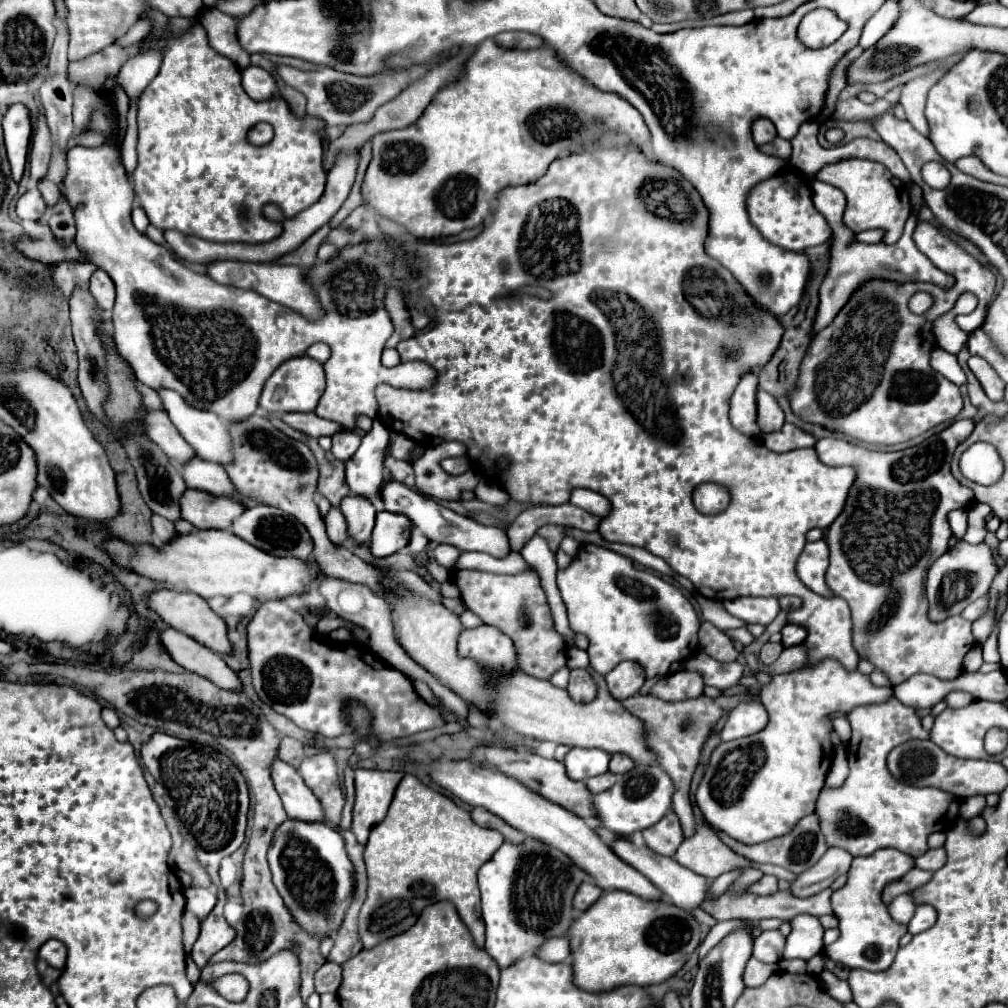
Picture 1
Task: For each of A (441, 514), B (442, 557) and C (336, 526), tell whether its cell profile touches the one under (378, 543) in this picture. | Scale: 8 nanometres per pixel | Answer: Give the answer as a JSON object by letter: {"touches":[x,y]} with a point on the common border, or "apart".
{"A":{"touches":[400,514]},"B":"apart","C":"apart"}

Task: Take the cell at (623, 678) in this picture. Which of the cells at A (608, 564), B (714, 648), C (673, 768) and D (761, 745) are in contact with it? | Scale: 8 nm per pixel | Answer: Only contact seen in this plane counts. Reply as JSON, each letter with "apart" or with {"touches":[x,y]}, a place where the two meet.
{"A":{"touches":[629,660]},"B":"apart","C":{"touches":[631,696]},"D":"apart"}

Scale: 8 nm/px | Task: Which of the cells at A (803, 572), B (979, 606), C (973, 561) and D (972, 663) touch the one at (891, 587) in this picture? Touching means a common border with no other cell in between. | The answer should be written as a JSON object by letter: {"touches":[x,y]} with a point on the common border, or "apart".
{"A":{"touches":[827,567]},"B":{"touches":[965,618]},"C":{"touches":[927,599]},"D":{"touches":[964,657]}}

